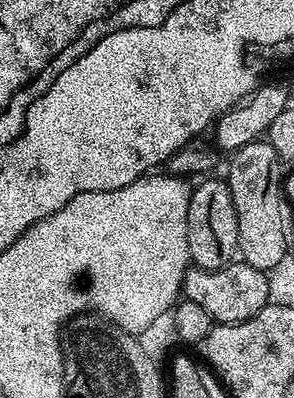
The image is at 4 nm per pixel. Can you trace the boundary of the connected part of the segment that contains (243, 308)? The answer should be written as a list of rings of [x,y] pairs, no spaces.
[[[231,262],[225,268],[206,272],[202,268],[189,267],[182,280],[181,295],[187,300],[197,302],[202,309],[219,324],[244,322],[270,303],[269,278],[261,268],[254,268],[245,262]]]

